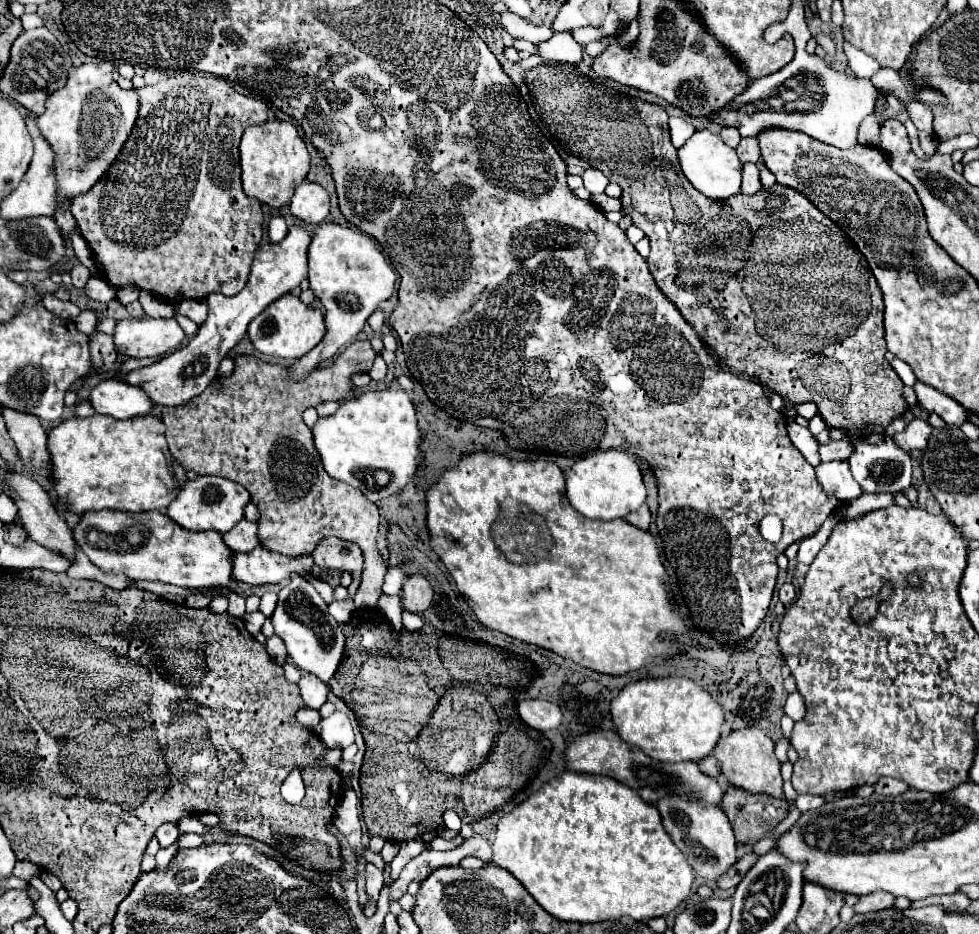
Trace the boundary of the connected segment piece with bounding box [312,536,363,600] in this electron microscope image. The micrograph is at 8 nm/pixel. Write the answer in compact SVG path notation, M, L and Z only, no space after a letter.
M324 538L316 550L312 552L314 564L326 570L350 572L353 581L348 586L349 598L353 600L361 582L363 570L363 555L354 542L346 542L340 538Z

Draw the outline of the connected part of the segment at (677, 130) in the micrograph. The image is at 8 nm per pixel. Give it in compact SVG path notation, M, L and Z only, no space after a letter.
M678 116L670 118L670 138L672 138L674 148L680 148L694 132L696 132L696 128L692 124L684 122L682 118L678 118Z

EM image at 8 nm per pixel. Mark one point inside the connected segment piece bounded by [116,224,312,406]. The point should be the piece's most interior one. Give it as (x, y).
(277, 269)

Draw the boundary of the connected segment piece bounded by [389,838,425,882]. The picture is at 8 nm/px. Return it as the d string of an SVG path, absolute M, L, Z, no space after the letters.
M421 838L400 843L400 850L390 865L392 882L398 878L404 866L424 850L425 843Z

